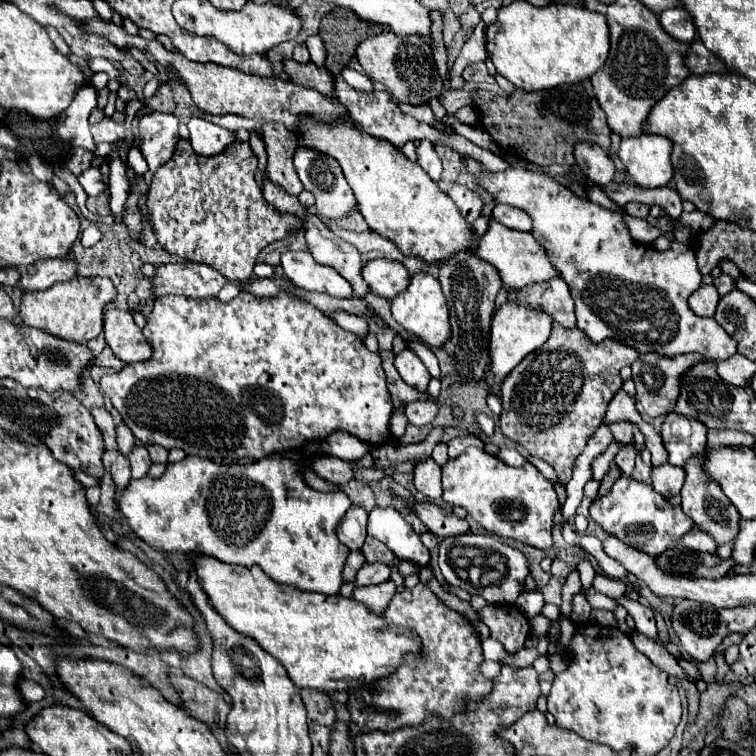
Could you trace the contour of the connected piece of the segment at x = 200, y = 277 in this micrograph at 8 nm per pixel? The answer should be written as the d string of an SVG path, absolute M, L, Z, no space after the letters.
M164 264L156 268L156 276L152 278L152 294L184 294L190 298L208 298L218 296L224 284L226 278L206 264Z

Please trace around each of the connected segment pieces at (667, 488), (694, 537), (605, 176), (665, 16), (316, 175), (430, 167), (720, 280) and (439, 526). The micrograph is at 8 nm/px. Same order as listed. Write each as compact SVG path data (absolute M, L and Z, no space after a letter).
M672 464L652 466L652 488L664 498L676 496L684 484L684 470Z
M694 528L692 532L688 532L688 536L684 536L684 540L680 540L680 546L700 550L700 552L716 552L716 548L718 548L714 538L700 528Z
M576 144L574 156L576 156L576 164L582 168L586 178L590 178L600 186L606 186L608 182L612 182L616 168L608 158L606 150L602 150L596 144Z
M682 6L660 12L660 24L670 36L674 36L680 42L692 42L696 36L694 20Z
M298 144L296 154L294 154L294 166L296 166L296 172L298 172L304 188L316 196L316 208L322 216L326 216L330 220L338 220L338 218L346 216L356 206L354 192L348 186L340 164L332 156L326 156L314 148Z
M422 140L420 146L416 148L416 154L418 154L418 164L422 166L424 172L428 172L428 176L438 182L440 176L442 176L442 162L434 150L434 144L428 142L428 140Z
M722 272L718 278L714 278L714 286L718 288L720 296L724 296L724 294L728 294L728 292L736 290L736 282L734 282L728 274L724 274L724 272Z
M420 502L414 506L418 518L428 526L430 532L446 538L470 532L470 524L464 518L458 518L450 508L440 508L430 502Z

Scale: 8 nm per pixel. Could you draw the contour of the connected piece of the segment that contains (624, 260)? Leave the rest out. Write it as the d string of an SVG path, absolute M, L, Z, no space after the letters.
M464 158L468 172L494 196L496 202L504 202L510 206L524 208L532 220L532 234L542 240L552 256L552 264L560 270L560 276L570 286L572 298L576 302L576 318L578 328L584 330L594 342L604 338L614 338L626 346L632 346L640 354L656 352L660 356L678 356L688 352L698 352L708 356L708 360L726 360L736 354L736 340L720 326L714 318L700 318L688 308L688 296L702 284L702 274L696 266L696 254L690 246L672 240L670 250L658 252L652 246L634 242L628 234L628 226L624 222L622 212L610 212L608 208L592 202L590 198L580 198L570 192L566 186L548 178L546 174L534 174L520 166L510 166L504 172L488 174L484 166L480 166L472 158Z

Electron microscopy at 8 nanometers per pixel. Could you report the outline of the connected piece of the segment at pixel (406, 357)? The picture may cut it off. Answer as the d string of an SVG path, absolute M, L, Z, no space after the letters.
M404 348L396 358L394 358L394 366L400 374L400 378L408 384L408 386L414 386L418 390L426 390L428 388L428 382L430 382L430 374L426 370L426 366L422 364L422 360L410 350L410 348Z

